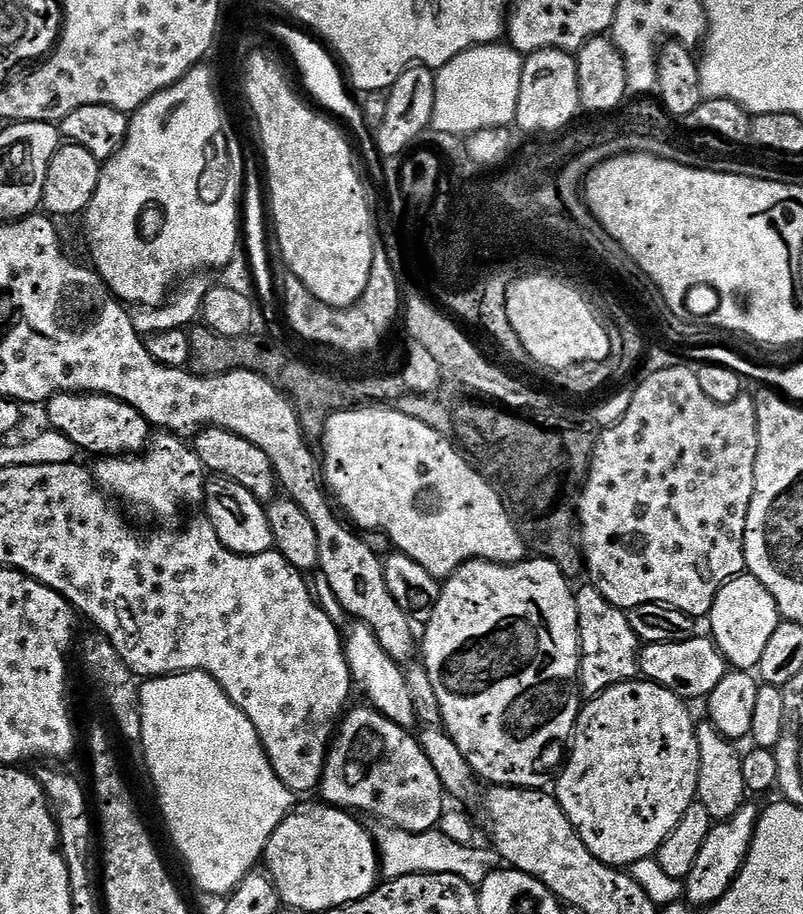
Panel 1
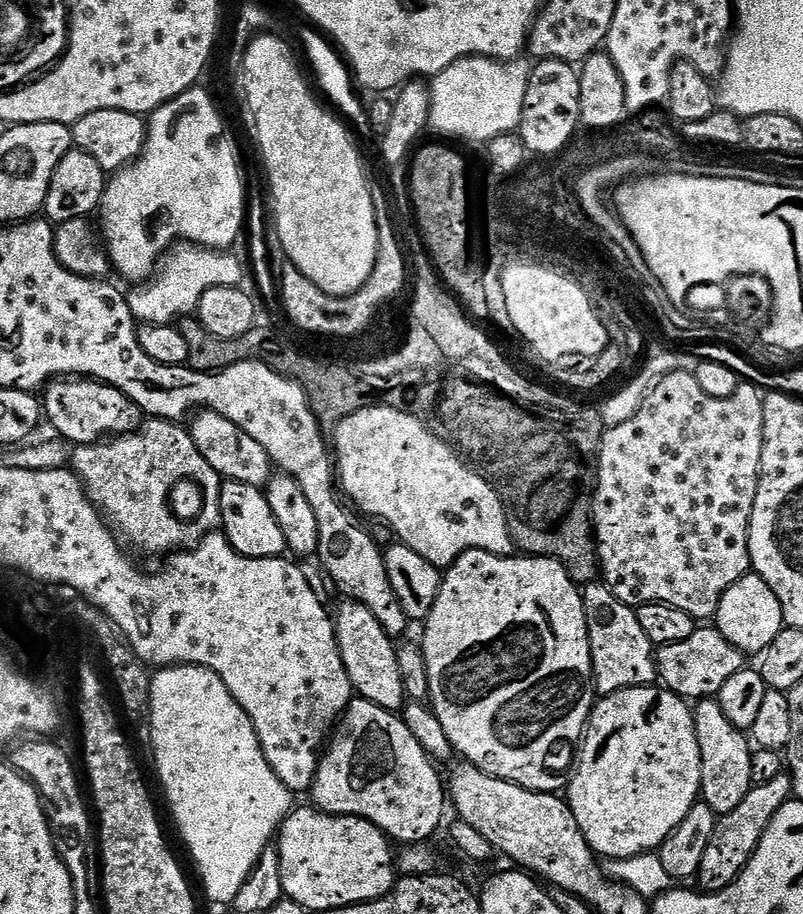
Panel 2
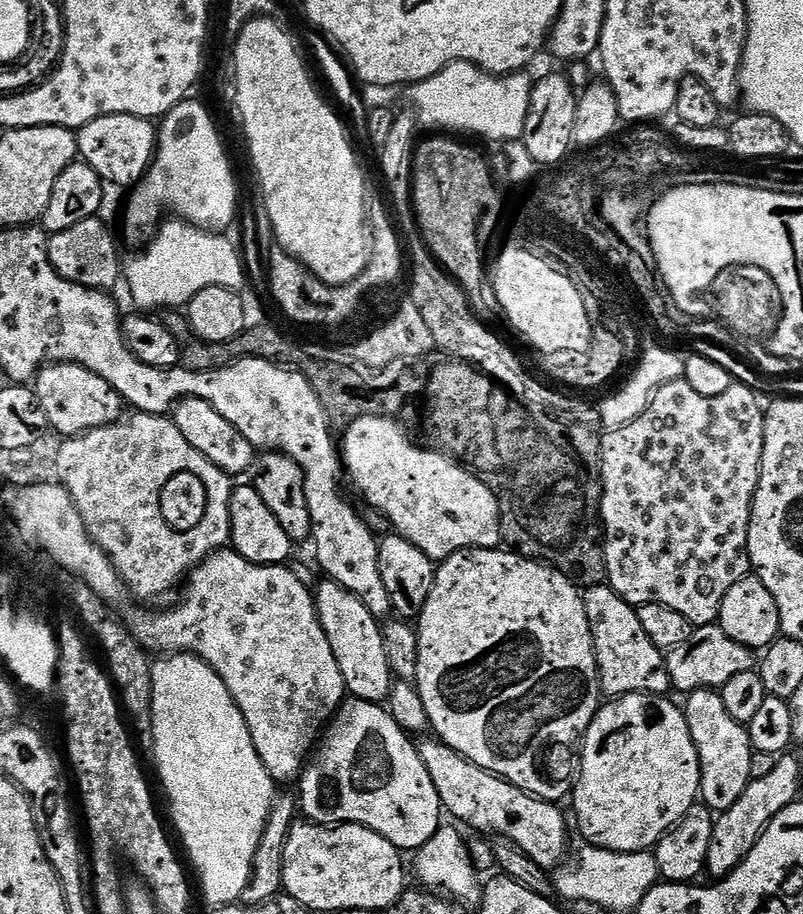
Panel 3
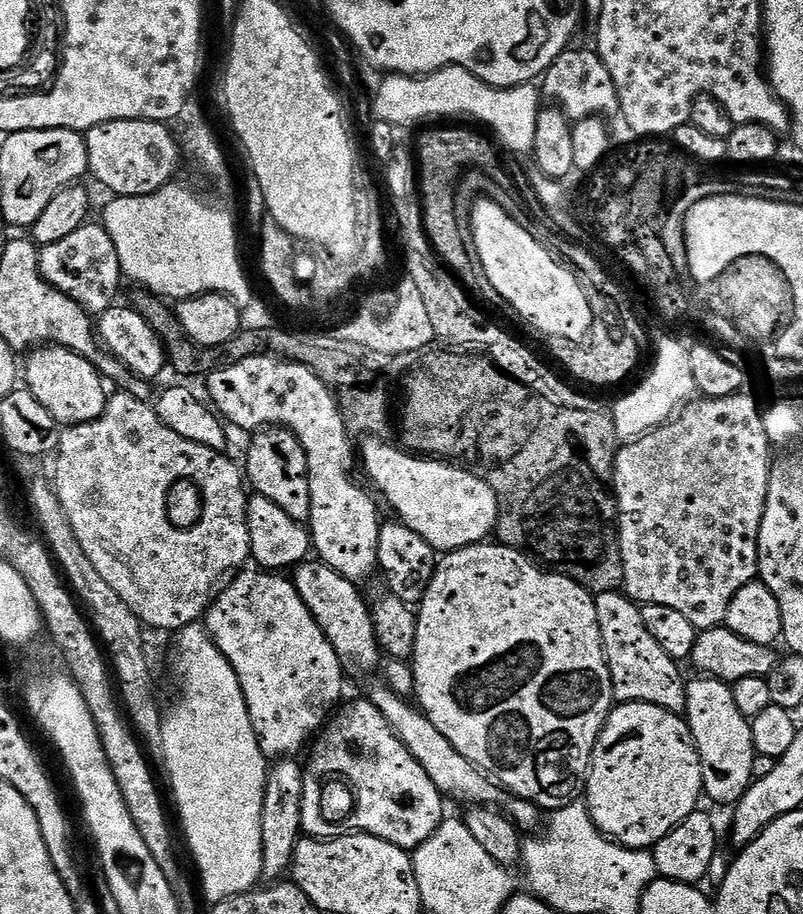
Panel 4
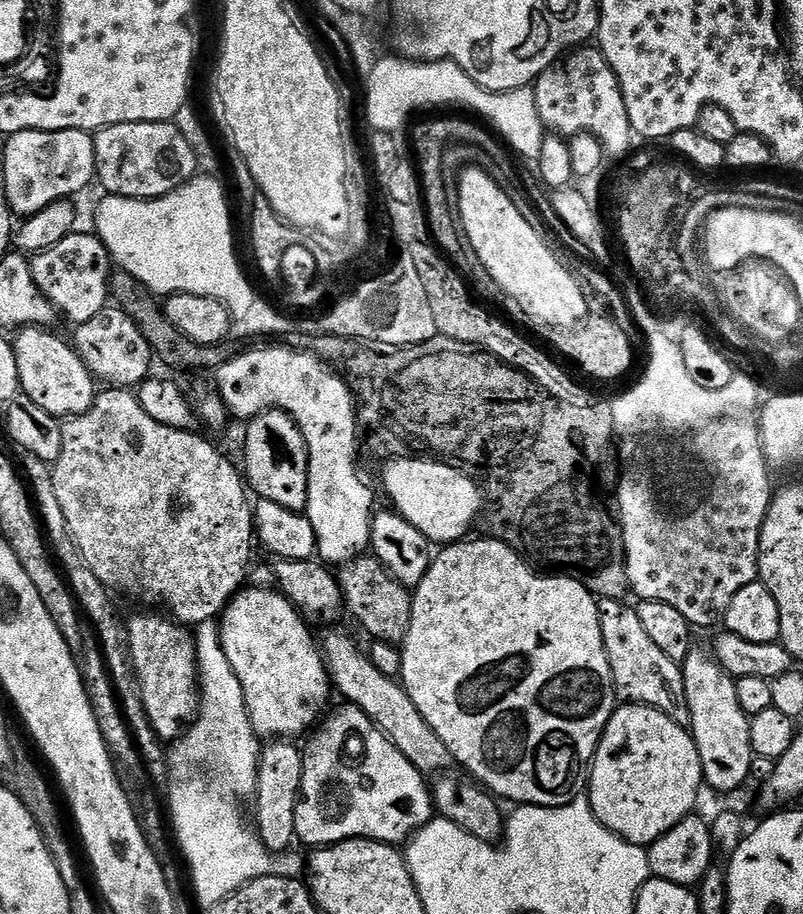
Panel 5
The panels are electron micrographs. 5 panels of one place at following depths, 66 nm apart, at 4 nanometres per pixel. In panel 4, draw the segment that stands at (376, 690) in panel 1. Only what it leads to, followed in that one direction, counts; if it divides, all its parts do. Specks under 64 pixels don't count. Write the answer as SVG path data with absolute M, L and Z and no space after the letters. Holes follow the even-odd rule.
M309 558L296 565L290 579L302 602L306 602L310 614L314 614L322 634L326 634L330 646L334 646L345 669L349 673L372 672L375 668L377 671L382 664L382 653L374 634L372 609L369 601L364 601L361 589L352 581L342 578L338 570L320 563L316 558Z

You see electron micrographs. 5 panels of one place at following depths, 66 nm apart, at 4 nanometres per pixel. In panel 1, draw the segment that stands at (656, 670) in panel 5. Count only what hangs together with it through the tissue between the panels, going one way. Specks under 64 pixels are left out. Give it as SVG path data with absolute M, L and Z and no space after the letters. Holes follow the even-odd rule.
M591 586L576 592L576 609L580 627L580 690L585 697L600 696L616 684L624 684L640 676L642 641L630 630L628 613L614 606Z

